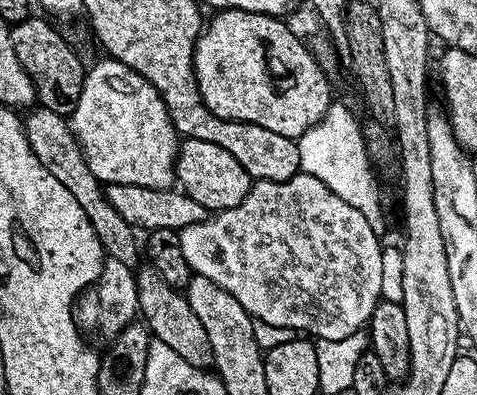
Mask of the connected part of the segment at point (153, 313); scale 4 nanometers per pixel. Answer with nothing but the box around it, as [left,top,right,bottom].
[135,264,214,370]

